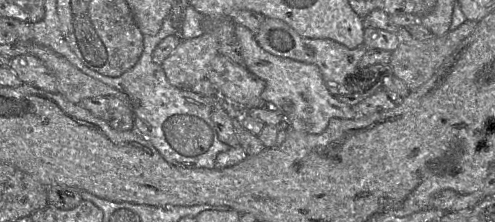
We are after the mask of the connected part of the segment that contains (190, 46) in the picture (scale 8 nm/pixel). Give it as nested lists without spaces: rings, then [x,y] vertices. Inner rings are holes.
[[[204,33],[196,38],[182,39],[161,66],[171,85],[191,90],[197,82],[207,78],[211,62],[218,54],[215,37]]]

